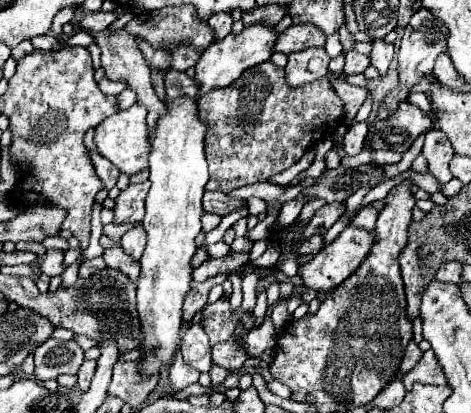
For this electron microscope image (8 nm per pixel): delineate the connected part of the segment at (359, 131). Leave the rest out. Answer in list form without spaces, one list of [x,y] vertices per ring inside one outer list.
[[[366,122],[354,124],[344,136],[344,154],[348,154],[348,156],[358,154],[364,148],[366,134],[368,134],[368,124]]]

